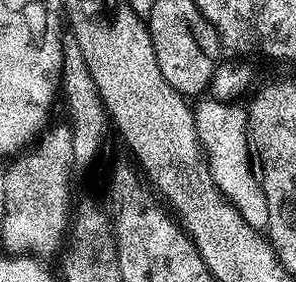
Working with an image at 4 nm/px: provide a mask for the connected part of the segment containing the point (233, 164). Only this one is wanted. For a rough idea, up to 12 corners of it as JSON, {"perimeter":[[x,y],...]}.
{"perimeter":[[192,110],[213,185],[251,228],[268,203],[252,164],[247,110]]}

